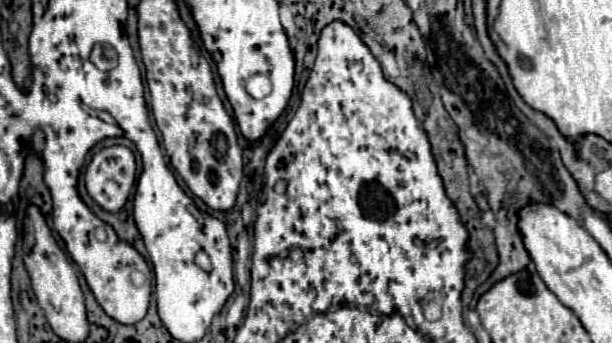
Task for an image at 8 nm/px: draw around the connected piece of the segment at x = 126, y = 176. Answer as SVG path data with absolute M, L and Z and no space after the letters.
M102 148L86 168L86 190L104 210L118 212L136 180L136 160L130 148Z

